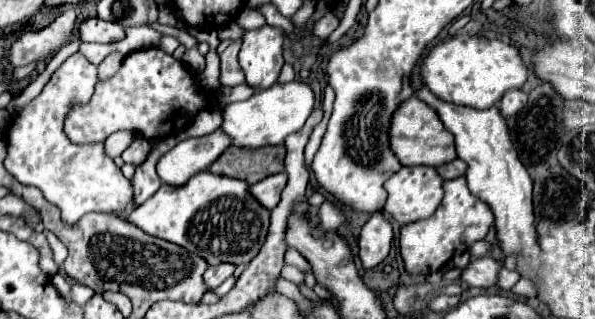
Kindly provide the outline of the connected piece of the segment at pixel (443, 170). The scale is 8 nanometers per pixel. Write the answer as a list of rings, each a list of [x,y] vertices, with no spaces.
[[[457,158],[457,160],[453,160],[451,164],[439,166],[437,170],[439,170],[439,174],[441,174],[445,180],[449,180],[449,178],[459,178],[459,176],[463,176],[463,174],[467,172],[467,164]]]

